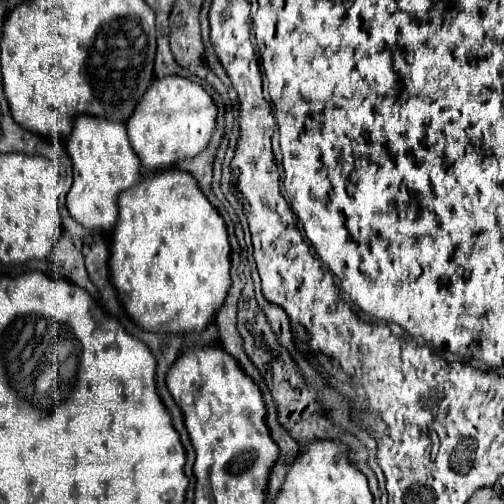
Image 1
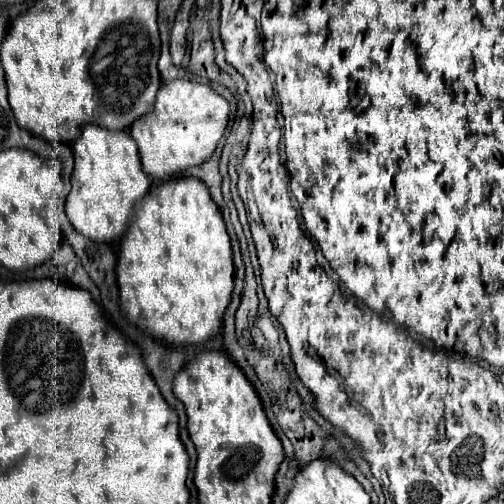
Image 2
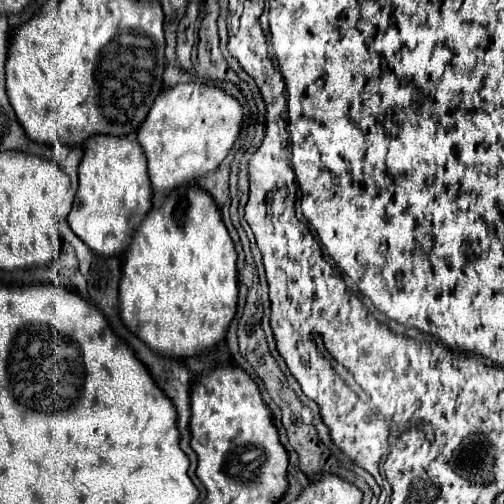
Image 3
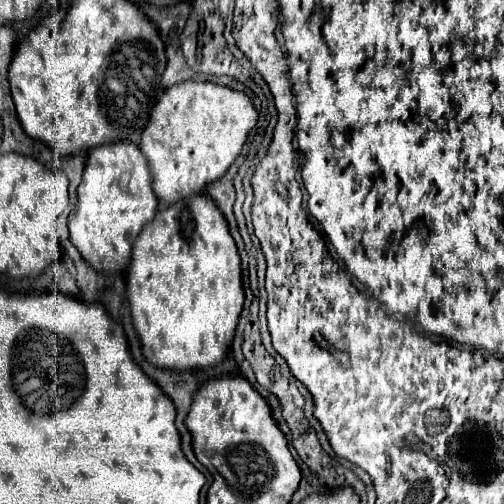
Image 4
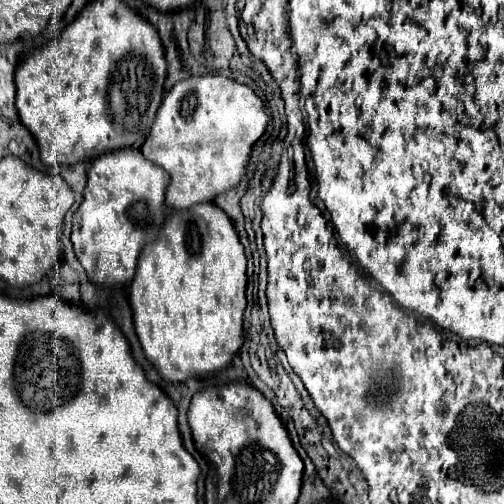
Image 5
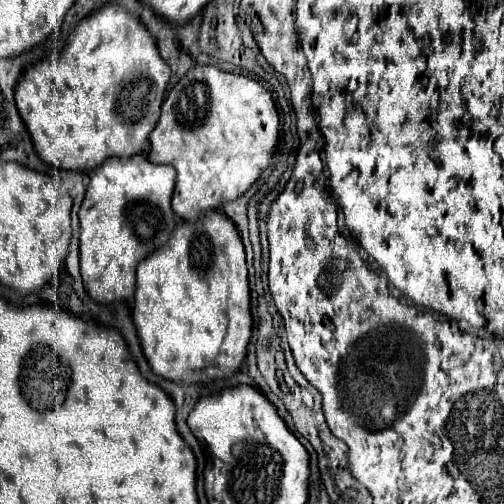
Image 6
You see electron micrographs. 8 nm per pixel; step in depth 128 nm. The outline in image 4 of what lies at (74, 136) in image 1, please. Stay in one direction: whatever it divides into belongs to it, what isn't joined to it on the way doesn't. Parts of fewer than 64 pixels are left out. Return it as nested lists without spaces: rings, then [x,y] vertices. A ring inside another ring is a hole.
[[[110,142],[90,150],[78,202],[68,216],[70,240],[80,248],[88,264],[102,272],[122,270],[130,262],[130,252],[142,226],[156,214],[158,200],[152,192],[148,166],[140,148],[132,142]]]

